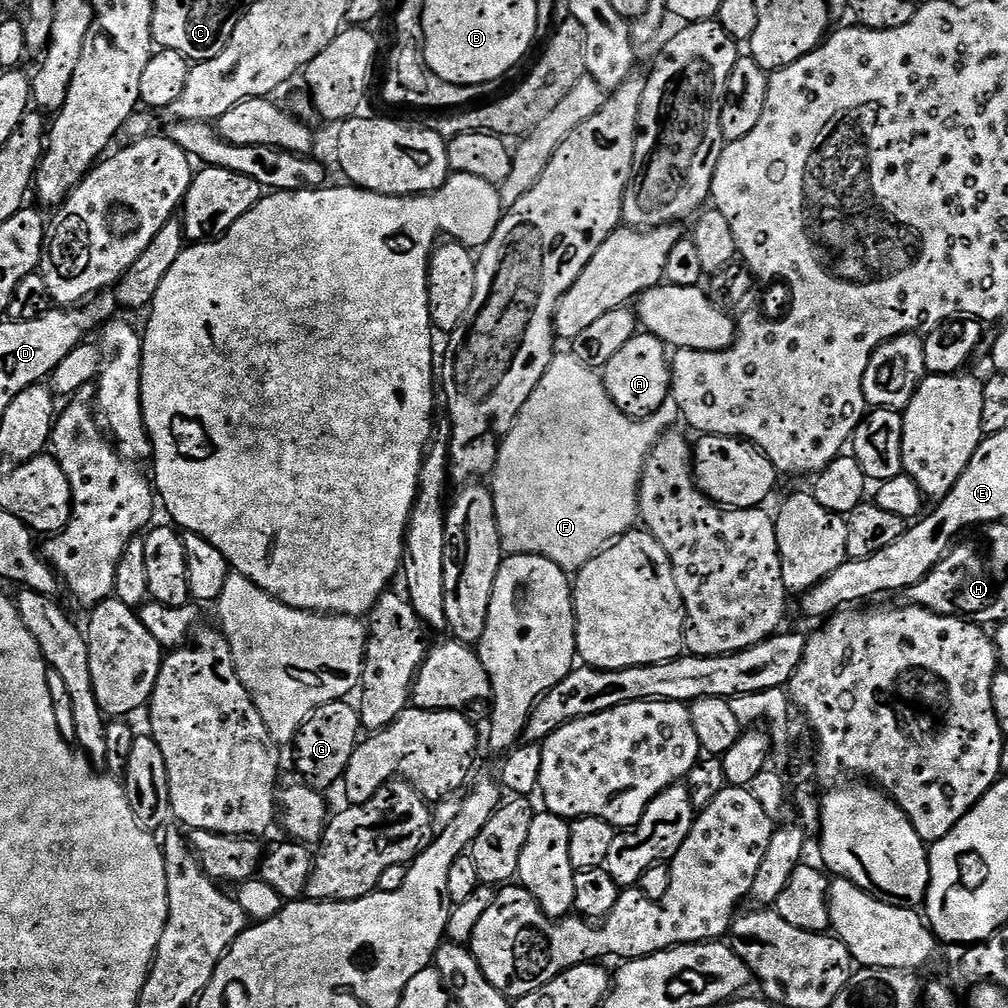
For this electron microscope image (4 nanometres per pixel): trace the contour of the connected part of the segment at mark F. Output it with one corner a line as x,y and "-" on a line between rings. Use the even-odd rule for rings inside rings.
568,350
561,351
553,356
546,374
542,374
542,382
538,382
534,394
530,394
530,398
526,398
526,406
522,406
510,434
500,445
500,457
496,463
496,471
490,477
502,550
509,556
534,554
535,556
550,558
563,572
569,574
579,572
582,566
586,566
586,562
590,562
590,558
594,558
599,552
603,552
609,544
637,527
640,520
640,479
644,474
644,468
648,465
648,456
651,455
652,448
663,438
665,432
677,427
680,419
678,402
671,398
653,416
643,418
627,416
625,412
618,410
618,406
610,398
601,373
597,369
586,367
578,357
573,356
571,351

